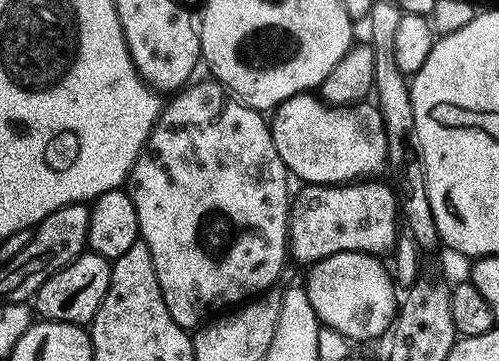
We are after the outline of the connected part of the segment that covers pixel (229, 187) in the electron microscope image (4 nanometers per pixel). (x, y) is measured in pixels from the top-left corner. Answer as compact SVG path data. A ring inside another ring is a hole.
M208 79L205 85L195 85L177 92L169 100L173 100L169 105L167 102L166 108L160 114L160 121L156 124L155 131L152 132L152 138L148 140L148 147L136 160L130 178L130 194L134 207L137 208L140 236L154 255L154 267L158 271L158 283L162 287L162 295L170 307L170 315L174 315L174 323L178 323L183 329L189 331L196 331L209 319L215 318L225 311L235 310L260 297L261 294L267 293L277 284L276 280L283 275L284 264L290 261L290 253L288 257L288 221L290 222L288 181L290 182L290 174L282 163L282 155L278 155L278 147L274 147L269 118L233 97L223 85L215 80Z

